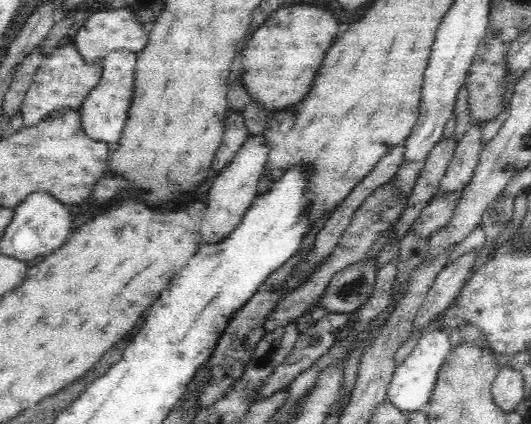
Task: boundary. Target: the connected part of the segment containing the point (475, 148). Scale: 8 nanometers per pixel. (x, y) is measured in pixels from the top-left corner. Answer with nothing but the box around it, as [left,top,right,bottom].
[437,125,484,192]

